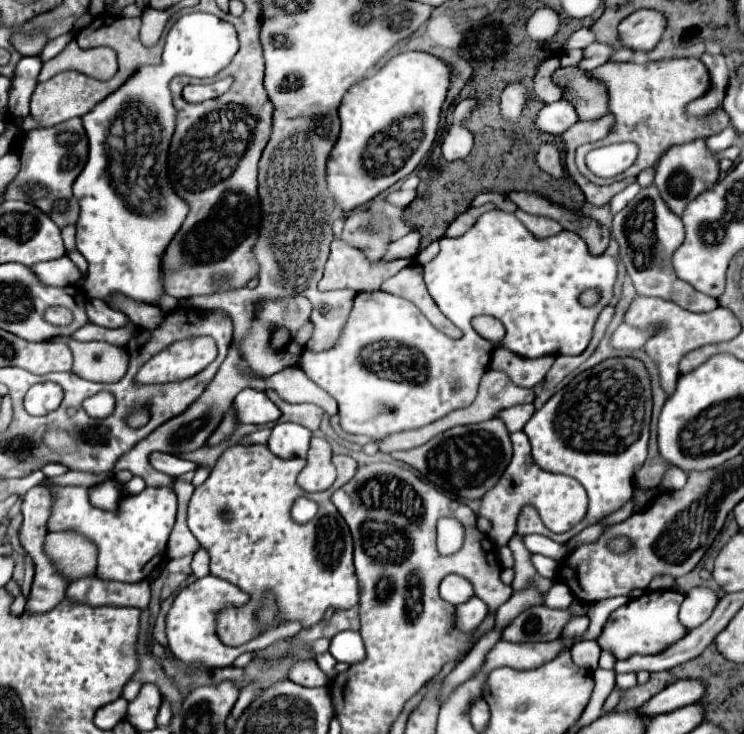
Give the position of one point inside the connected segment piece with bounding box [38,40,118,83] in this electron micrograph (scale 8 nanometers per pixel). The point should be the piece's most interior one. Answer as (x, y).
(100, 63)

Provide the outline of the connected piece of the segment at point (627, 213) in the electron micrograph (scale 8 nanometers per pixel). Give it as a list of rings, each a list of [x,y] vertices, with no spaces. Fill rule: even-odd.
[[[656,186],[642,188],[640,194],[632,202],[628,202],[628,206],[624,210],[620,210],[614,216],[612,236],[616,238],[616,242],[620,246],[618,260],[624,264],[638,294],[672,300],[678,306],[688,308],[692,312],[710,312],[718,306],[716,298],[700,294],[696,288],[688,286],[688,282],[680,282],[680,278],[676,278],[670,258],[676,252],[676,248],[680,246],[680,242],[684,242],[684,224],[662,202]]]

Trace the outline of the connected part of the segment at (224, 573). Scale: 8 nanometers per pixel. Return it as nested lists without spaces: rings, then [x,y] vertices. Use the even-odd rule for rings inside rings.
[[[236,444],[222,452],[218,458],[210,478],[194,490],[194,496],[188,506],[188,527],[196,536],[202,548],[210,554],[210,574],[222,580],[228,580],[234,586],[240,586],[244,592],[250,592],[252,596],[252,608],[238,610],[238,614],[218,614],[216,616],[216,632],[222,638],[226,646],[238,646],[248,642],[256,636],[258,626],[254,622],[254,610],[258,606],[258,598],[264,590],[272,590],[278,598],[278,606],[282,614],[288,620],[302,622],[304,628],[314,626],[322,620],[324,612],[328,608],[334,610],[348,610],[358,604],[358,584],[354,576],[354,564],[352,564],[352,534],[348,530],[348,524],[332,506],[330,496],[344,486],[344,482],[350,482],[358,470],[358,464],[354,458],[338,454],[334,456],[334,466],[338,470],[336,482],[318,494],[308,494],[296,484],[298,472],[304,468],[306,460],[280,460],[276,458],[264,444]],[[298,496],[308,496],[318,504],[318,514],[308,524],[296,524],[290,518],[290,508]],[[334,548],[334,564],[328,564],[328,550]]]

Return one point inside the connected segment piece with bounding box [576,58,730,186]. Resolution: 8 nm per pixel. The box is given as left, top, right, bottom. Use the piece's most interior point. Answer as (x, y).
(647, 101)

